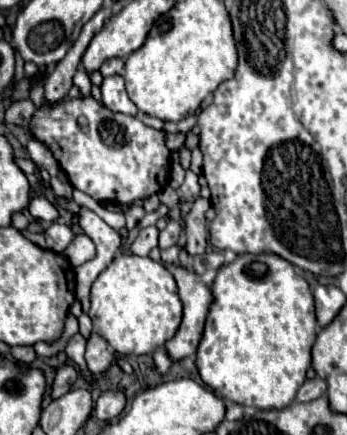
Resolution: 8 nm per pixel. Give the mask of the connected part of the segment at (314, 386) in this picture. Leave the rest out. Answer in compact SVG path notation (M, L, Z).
M314 378L314 380L306 380L296 396L296 402L312 402L320 396L326 394L326 382L322 378Z

